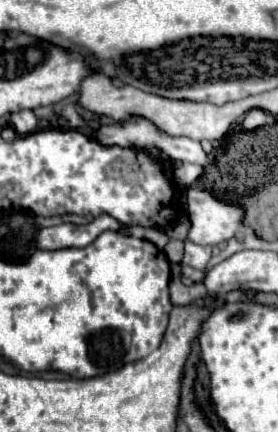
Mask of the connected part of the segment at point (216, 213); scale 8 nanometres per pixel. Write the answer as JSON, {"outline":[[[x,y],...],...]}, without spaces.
{"outline":[[[187,190],[189,206],[189,240],[195,244],[217,246],[235,236],[243,226],[245,210],[241,204],[225,202],[207,190]]]}

